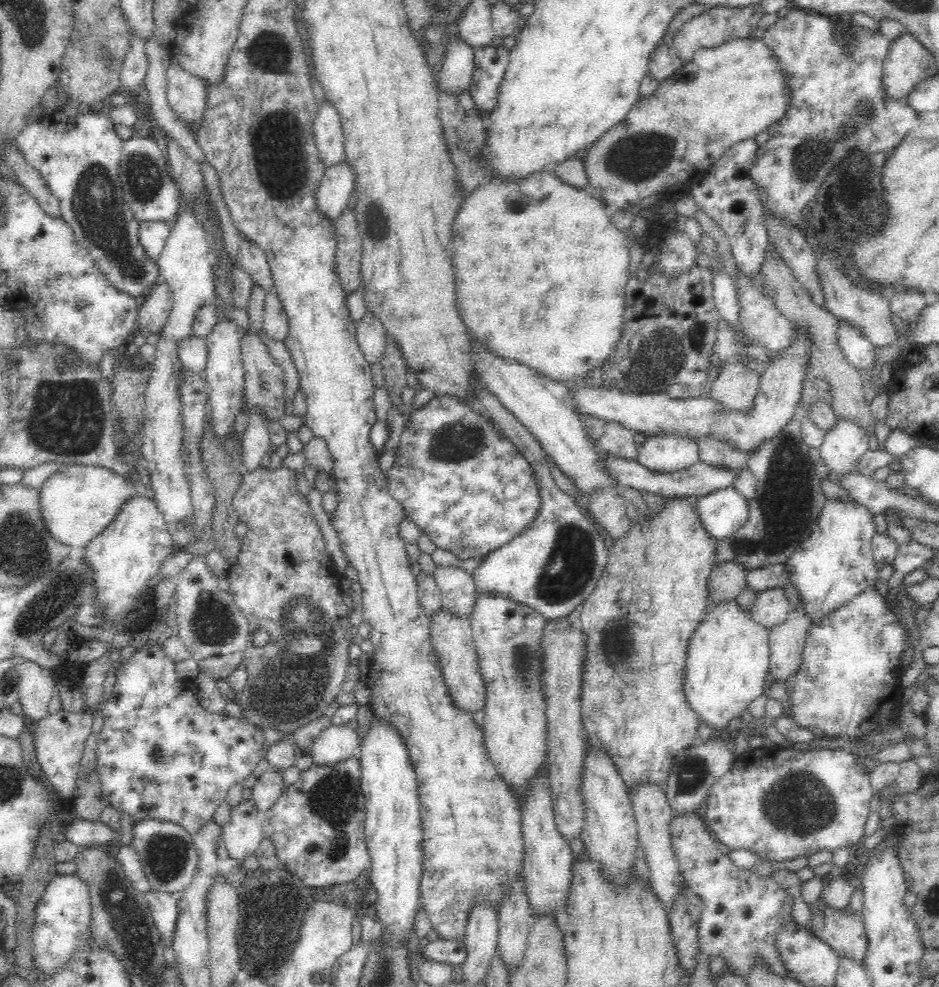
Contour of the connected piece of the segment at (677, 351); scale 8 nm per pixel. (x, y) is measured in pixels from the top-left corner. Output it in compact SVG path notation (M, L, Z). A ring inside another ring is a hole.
M698 266L678 280L651 275L644 282L634 276L626 283L618 340L604 362L588 372L588 383L614 385L612 382L618 382L638 392L660 392L668 384L684 384L688 390L686 396L707 396L728 361L718 359L717 364L712 359L722 319L714 299L715 274Z

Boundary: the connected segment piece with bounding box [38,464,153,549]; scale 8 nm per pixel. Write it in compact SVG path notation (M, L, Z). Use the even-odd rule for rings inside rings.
M65 464L52 472L39 489L39 509L48 532L70 548L85 547L116 518L119 506L132 494L153 496L153 491L129 476L116 474L103 466Z

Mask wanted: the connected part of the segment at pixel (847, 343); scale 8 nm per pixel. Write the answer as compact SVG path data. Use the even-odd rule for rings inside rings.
M846 320L837 322L837 343L847 362L860 372L875 367L875 353L870 339L862 331L862 327Z

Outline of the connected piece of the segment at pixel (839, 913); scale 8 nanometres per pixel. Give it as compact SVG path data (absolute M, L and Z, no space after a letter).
M818 875L801 884L801 896L810 908L809 931L820 940L827 942L839 955L848 955L856 961L862 960L868 950L868 935L861 911L844 911L828 904L824 897L822 898L823 882Z

